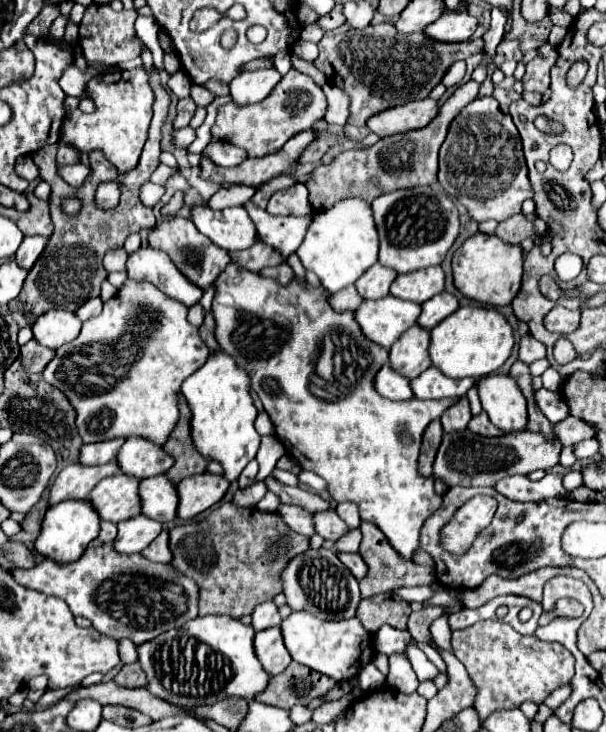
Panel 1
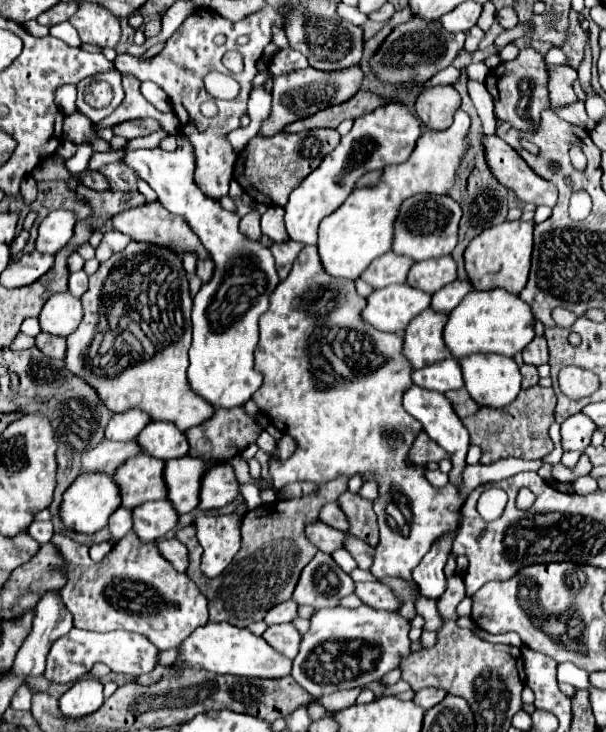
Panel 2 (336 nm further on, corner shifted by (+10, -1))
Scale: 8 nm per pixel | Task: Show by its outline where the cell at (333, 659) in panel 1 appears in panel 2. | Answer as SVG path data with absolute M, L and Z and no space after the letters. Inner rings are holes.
M367 604L353 610L343 606L317 610L311 618L311 630L303 636L301 650L293 660L291 676L311 696L367 686L395 670L401 656L411 654L409 628L399 612L375 610Z

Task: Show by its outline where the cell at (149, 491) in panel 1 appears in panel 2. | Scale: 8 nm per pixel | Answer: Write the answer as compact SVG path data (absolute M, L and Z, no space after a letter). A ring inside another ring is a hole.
M181 456L165 462L165 482L169 488L169 500L177 506L179 514L191 512L199 504L201 478L207 472L207 464L197 456Z

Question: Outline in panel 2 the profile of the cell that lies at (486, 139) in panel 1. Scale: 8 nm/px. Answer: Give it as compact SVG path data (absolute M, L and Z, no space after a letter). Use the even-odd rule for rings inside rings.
M485 136L485 150L489 168L493 174L497 174L497 180L509 186L519 200L549 208L557 204L557 188L537 176L527 162L515 150L509 150L509 146L505 146L505 142L501 142L497 136Z

